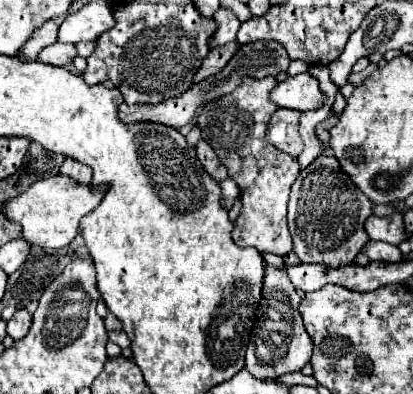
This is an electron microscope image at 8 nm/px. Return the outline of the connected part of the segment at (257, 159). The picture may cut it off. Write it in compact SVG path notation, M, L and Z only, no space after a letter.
M274 77L244 79L232 93L202 105L196 117L196 125L200 125L204 141L216 151L228 169L228 177L236 181L240 189L242 211L234 221L234 243L240 247L256 247L258 251L268 251L282 257L292 251L292 239L286 223L286 203L300 167L294 157L278 151L266 141L270 117L278 109L268 99L274 85Z

